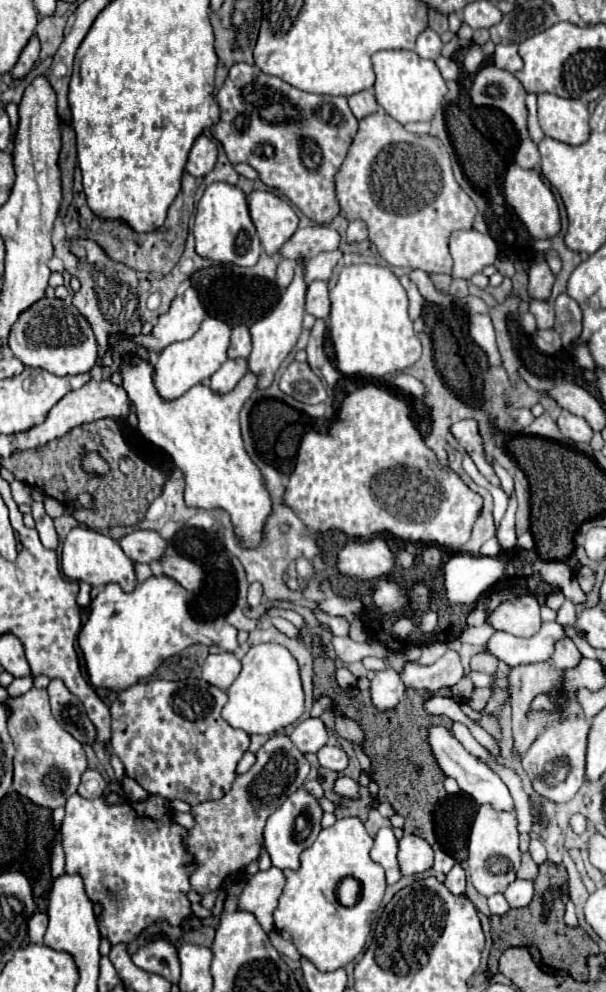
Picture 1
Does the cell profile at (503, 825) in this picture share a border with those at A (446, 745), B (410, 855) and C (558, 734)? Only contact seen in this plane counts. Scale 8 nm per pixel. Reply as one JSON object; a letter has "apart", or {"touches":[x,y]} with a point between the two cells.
{"A":{"touches":[496,809]},"B":"apart","C":"apart"}

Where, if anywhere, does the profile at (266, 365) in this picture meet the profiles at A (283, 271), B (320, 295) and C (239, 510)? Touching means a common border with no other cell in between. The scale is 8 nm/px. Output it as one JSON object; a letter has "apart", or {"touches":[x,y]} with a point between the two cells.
{"A":{"touches":[292,278]},"B":{"touches":[305,300]},"C":{"touches":[254,380]}}

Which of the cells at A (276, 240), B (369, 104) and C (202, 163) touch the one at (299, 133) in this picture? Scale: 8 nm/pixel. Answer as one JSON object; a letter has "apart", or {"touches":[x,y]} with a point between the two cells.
{"A":{"touches":[281,196]},"B":{"touches":[350,109]},"C":{"touches":[212,137]}}

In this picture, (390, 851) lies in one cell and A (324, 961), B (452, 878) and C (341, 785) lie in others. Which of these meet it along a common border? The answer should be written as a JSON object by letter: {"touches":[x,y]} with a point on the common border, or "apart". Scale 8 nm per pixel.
{"A":{"touches":[372,858]},"B":"apart","C":"apart"}

